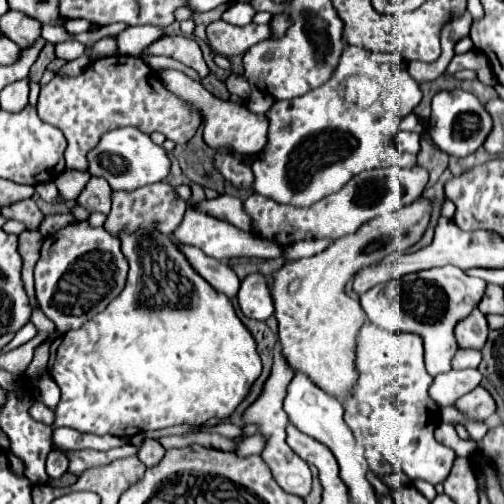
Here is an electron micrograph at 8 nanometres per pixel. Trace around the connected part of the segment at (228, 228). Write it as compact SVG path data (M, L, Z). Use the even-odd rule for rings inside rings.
M180 185L176 187L175 190L188 204L186 216L184 216L184 224L180 224L180 228L174 232L174 238L176 238L178 242L188 244L188 246L196 246L196 248L200 248L204 254L208 254L208 256L212 256L212 258L216 258L216 260L228 260L228 258L235 257L273 259L283 254L282 247L275 242L254 237L252 234L248 234L248 232L238 230L238 228L232 226L230 222L218 220L218 218L214 218L214 216L208 216L206 212L196 210L189 202L191 188L188 185Z

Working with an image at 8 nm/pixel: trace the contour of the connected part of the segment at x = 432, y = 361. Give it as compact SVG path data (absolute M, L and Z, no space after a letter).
M438 266L430 270L422 270L416 274L408 274L400 280L390 280L386 284L378 284L360 296L362 310L368 320L380 328L390 332L414 332L424 338L424 354L426 368L432 376L448 372L450 360L458 350L454 338L454 326L458 320L466 318L484 296L486 282L480 278L470 278L464 270L456 266Z

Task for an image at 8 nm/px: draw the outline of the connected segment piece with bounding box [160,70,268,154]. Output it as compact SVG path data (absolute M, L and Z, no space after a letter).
M162 70L160 72L162 84L174 92L176 96L180 96L182 100L186 100L188 104L192 104L194 108L198 108L198 112L202 114L202 118L206 120L204 126L204 140L208 146L212 148L230 148L238 154L258 154L264 144L266 144L266 134L268 134L268 120L262 114L252 114L246 106L242 104L232 104L232 102L224 102L214 98L208 90L202 88L200 82L188 78L184 72L178 70Z

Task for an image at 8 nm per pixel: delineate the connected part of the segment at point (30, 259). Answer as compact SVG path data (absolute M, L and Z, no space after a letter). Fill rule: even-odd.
M24 230L20 234L20 256L22 256L22 280L24 280L24 288L26 294L30 296L30 304L36 306L36 298L34 298L34 264L38 262L40 256L40 248L42 248L42 236L34 230Z

